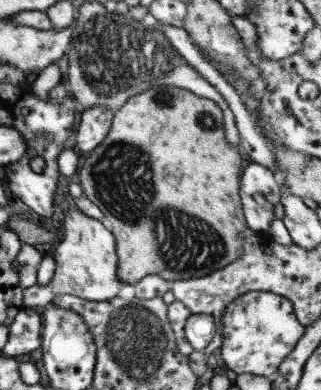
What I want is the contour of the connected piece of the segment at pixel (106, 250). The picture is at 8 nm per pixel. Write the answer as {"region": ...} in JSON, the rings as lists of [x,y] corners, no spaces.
{"region":[[[71,208],[64,213],[63,240],[50,251],[55,261],[55,271],[50,281],[45,285],[27,285],[22,288],[23,304],[25,307],[43,309],[49,301],[59,293],[76,296],[83,300],[103,302],[117,297],[124,286],[117,279],[118,263],[116,258],[115,241],[109,228],[104,222],[85,216],[83,212]]]}

